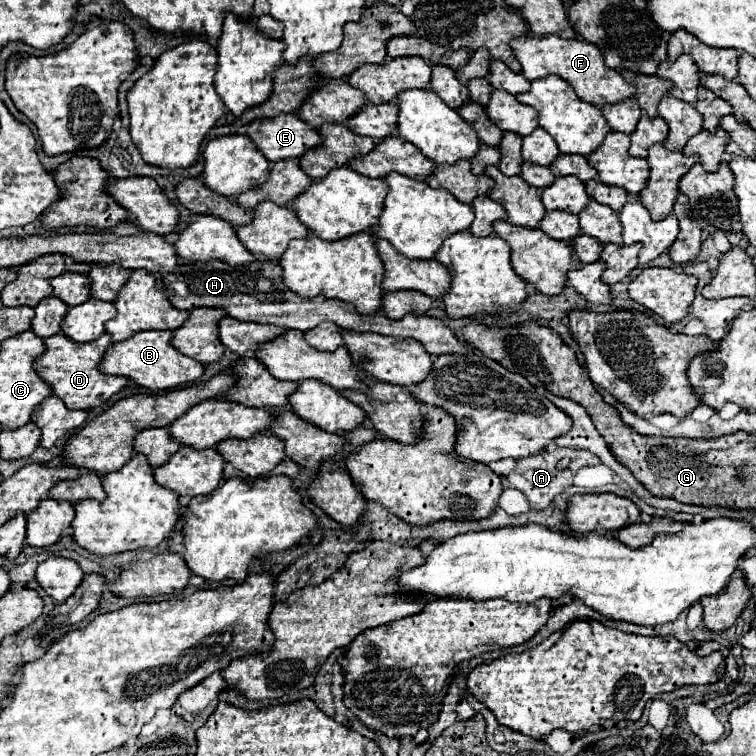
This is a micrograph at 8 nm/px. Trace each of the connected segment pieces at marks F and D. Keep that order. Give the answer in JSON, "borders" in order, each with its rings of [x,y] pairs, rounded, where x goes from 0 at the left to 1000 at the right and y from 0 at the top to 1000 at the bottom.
{"borders":[[[[687,48],[679,50],[673,58],[679,63],[681,77],[689,82],[692,101],[697,106],[710,106],[726,98],[737,98],[745,106],[750,106],[758,114],[761,124],[776,138],[795,143],[800,138],[811,138],[824,130],[835,130],[840,124],[840,114],[829,111],[819,95],[803,90],[798,85],[798,74],[792,63],[776,53],[766,53],[766,50],[745,53],[739,48],[718,48],[718,50]]],[[[73,442],[73,444],[65,444],[60,455],[62,455],[62,466],[46,479],[46,489],[70,513],[73,524],[78,524],[86,532],[86,537],[94,542],[128,540],[136,532],[142,532],[147,524],[152,524],[171,505],[171,500],[144,497],[131,489],[139,466],[149,455],[144,442],[136,442],[131,450],[115,452],[115,455],[97,452],[86,442]]]]}

